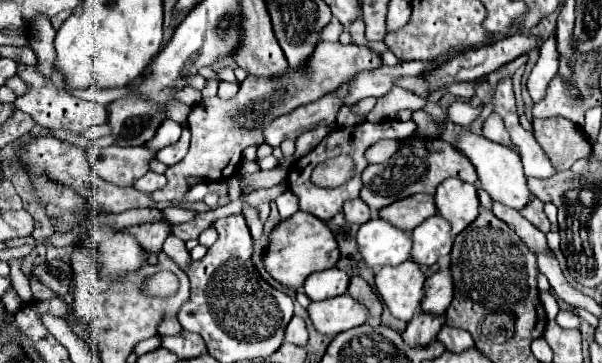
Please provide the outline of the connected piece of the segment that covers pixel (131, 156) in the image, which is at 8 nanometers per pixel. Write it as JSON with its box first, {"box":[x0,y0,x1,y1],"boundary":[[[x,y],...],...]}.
{"box":[90,147,156,187],"boundary":[[[106,147],[90,153],[92,171],[118,187],[130,187],[136,179],[150,171],[150,163],[156,159],[156,151],[148,147]]]}

